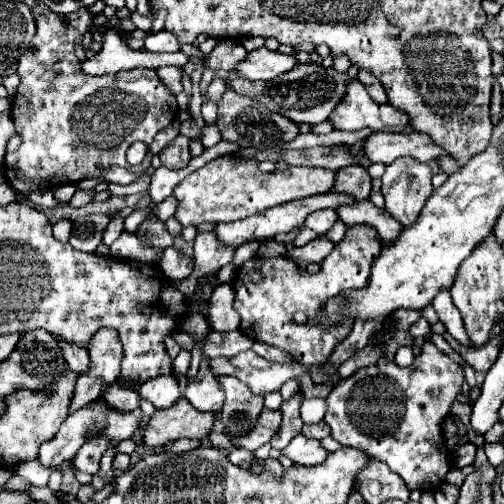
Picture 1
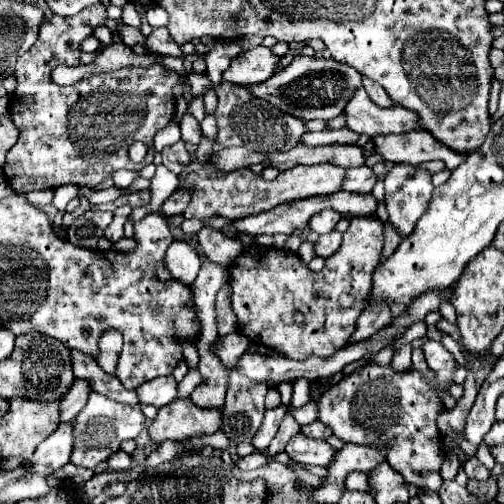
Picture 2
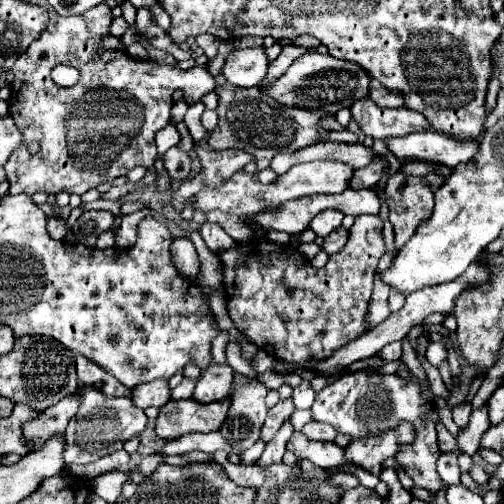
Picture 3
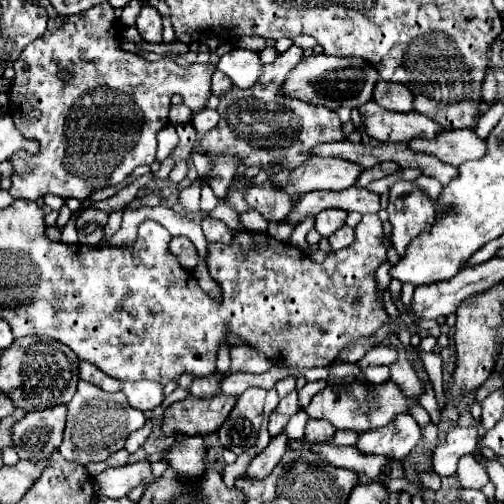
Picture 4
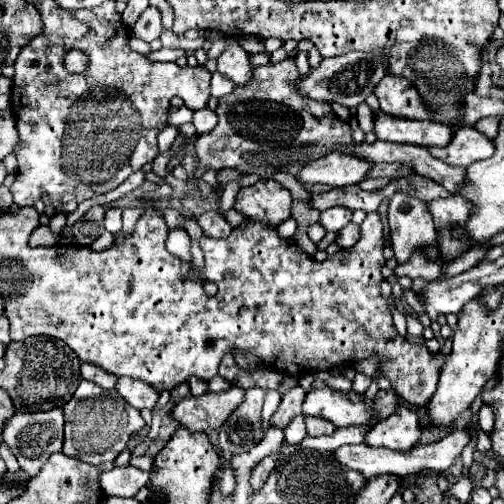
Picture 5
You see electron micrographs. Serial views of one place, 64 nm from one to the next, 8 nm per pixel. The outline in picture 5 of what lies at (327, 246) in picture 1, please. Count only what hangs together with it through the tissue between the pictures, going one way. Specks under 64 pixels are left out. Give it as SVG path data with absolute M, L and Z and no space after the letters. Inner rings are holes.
M346 224L346 228L342 228L340 232L338 232L338 236L336 236L336 244L340 246L340 248L352 248L356 242L358 242L358 238L360 238L360 226L356 226L356 224Z

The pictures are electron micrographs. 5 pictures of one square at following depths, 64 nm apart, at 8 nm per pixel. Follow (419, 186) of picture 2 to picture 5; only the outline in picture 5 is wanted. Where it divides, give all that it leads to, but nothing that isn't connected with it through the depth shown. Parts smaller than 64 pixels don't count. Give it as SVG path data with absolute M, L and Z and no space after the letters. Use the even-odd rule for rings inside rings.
M396 192L390 198L388 226L398 264L404 264L414 250L426 250L428 256L436 256L436 228L426 202L406 192Z

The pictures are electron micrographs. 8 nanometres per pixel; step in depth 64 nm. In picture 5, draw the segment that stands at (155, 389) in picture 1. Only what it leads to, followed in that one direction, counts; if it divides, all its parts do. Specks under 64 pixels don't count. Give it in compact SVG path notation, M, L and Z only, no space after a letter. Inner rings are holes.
M118 378L116 392L138 410L144 410L144 408L152 410L160 398L160 392L156 392L154 388L148 388L148 384L144 384L142 380L132 380L132 378Z

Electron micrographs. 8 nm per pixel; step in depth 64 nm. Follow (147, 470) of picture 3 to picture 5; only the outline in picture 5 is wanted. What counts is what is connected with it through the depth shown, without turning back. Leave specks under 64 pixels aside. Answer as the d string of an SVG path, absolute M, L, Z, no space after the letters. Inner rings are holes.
M134 466L112 468L104 472L100 484L106 496L136 496L136 492L148 484L148 472Z

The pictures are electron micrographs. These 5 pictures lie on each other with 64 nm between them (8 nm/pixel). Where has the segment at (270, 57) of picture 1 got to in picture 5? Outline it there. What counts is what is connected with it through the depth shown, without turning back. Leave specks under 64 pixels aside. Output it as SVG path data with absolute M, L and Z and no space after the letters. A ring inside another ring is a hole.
M228 38L228 48L218 58L218 72L230 78L234 84L244 86L248 80L252 80L252 62L250 54L238 44L236 38Z

